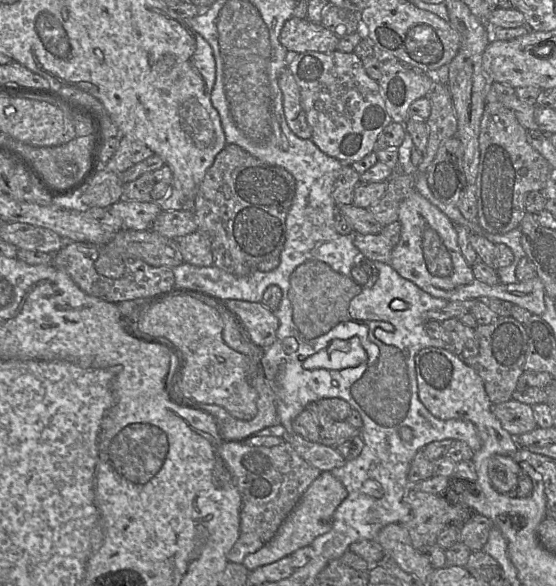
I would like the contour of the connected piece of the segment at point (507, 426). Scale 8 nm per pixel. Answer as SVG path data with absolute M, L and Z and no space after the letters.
M513 398L503 403L492 404L492 412L501 426L514 437L537 428L532 406Z

